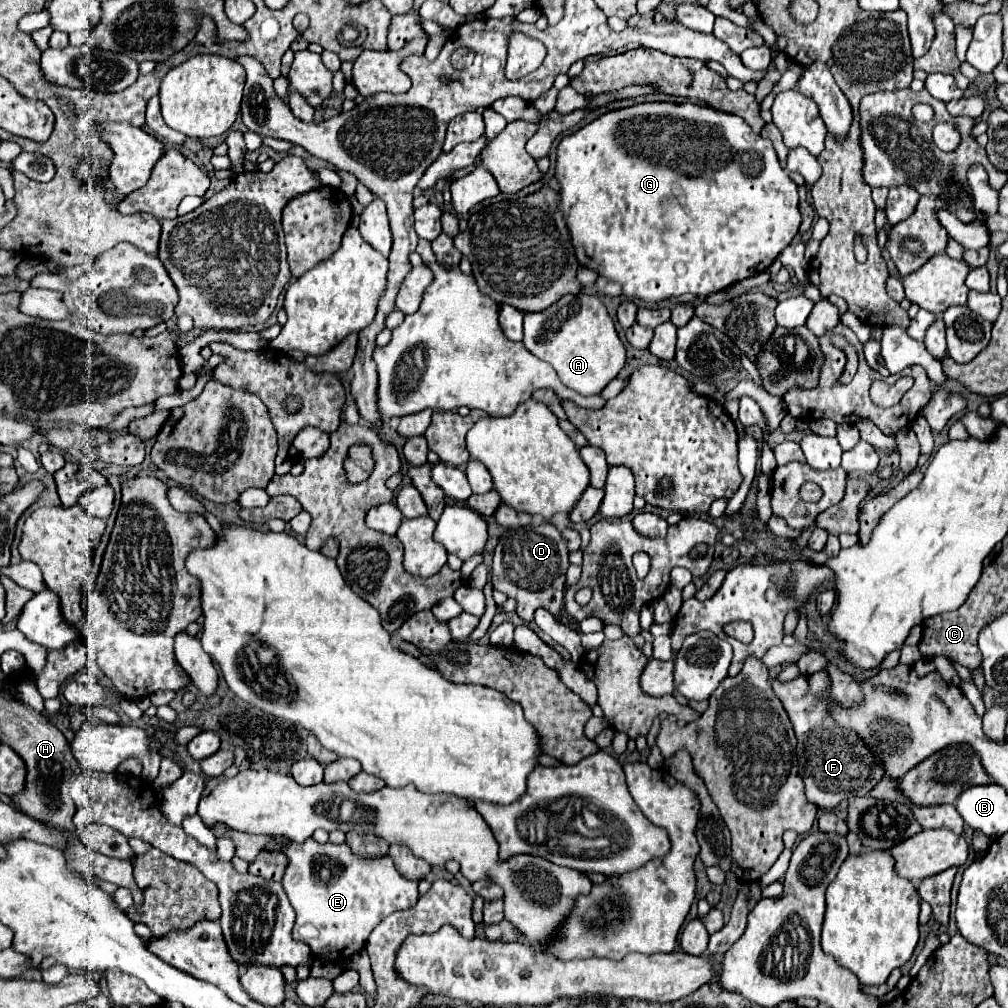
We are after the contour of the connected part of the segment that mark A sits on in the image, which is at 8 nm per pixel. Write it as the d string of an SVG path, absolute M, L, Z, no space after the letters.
M566 295L546 311L524 313L524 345L538 359L550 363L560 381L580 395L598 395L620 373L626 349L618 339L612 317L596 295Z

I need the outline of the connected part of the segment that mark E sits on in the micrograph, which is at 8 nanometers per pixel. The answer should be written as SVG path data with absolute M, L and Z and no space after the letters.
M312 837L302 845L278 847L272 843L268 849L284 851L290 861L282 885L296 911L292 937L306 943L318 959L350 958L364 947L368 935L384 917L410 909L418 901L418 881L402 877L390 855L364 859L354 855L346 843L322 845Z

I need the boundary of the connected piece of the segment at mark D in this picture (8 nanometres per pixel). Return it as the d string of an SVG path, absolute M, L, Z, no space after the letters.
M552 523L538 527L526 525L520 529L508 529L494 551L492 585L506 597L516 599L516 613L524 623L534 621L538 607L550 611L556 619L562 619L562 597L568 569L568 549L560 531Z

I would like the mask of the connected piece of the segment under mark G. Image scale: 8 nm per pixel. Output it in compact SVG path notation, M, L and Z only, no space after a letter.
M640 103L634 107L618 109L604 113L590 125L582 127L580 131L564 137L558 145L558 159L556 159L556 179L562 187L560 191L560 211L566 219L578 263L586 269L596 271L602 277L608 277L622 285L622 293L626 297L638 297L644 301L662 301L670 295L710 295L724 291L726 287L758 275L766 271L774 259L780 255L782 249L790 245L794 235L800 227L800 211L798 211L798 187L790 179L790 175L780 167L776 151L770 139L762 139L756 135L742 117L728 115L708 105L696 103Z

